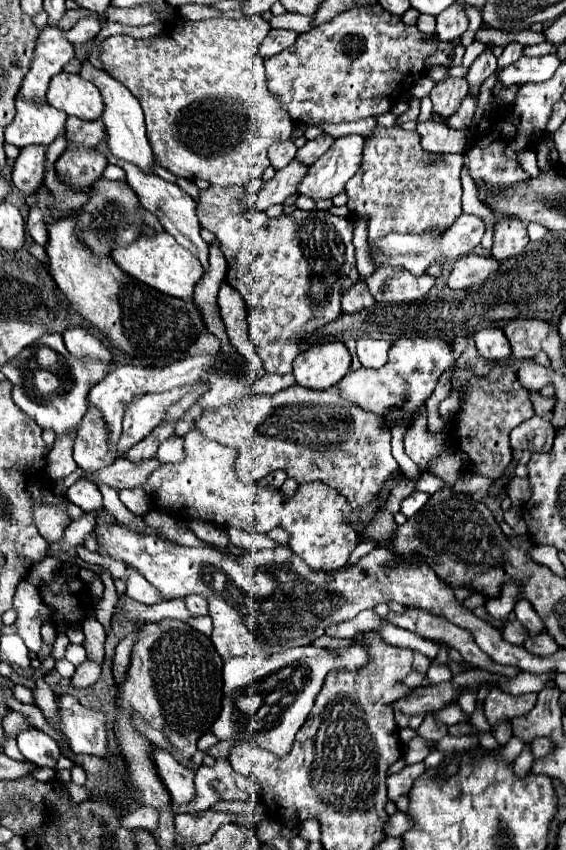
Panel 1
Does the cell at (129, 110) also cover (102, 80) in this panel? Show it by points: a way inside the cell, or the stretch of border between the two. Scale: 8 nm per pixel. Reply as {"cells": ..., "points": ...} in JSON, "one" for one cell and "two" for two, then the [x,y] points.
{"cells":"one","points":[[117,93]]}

